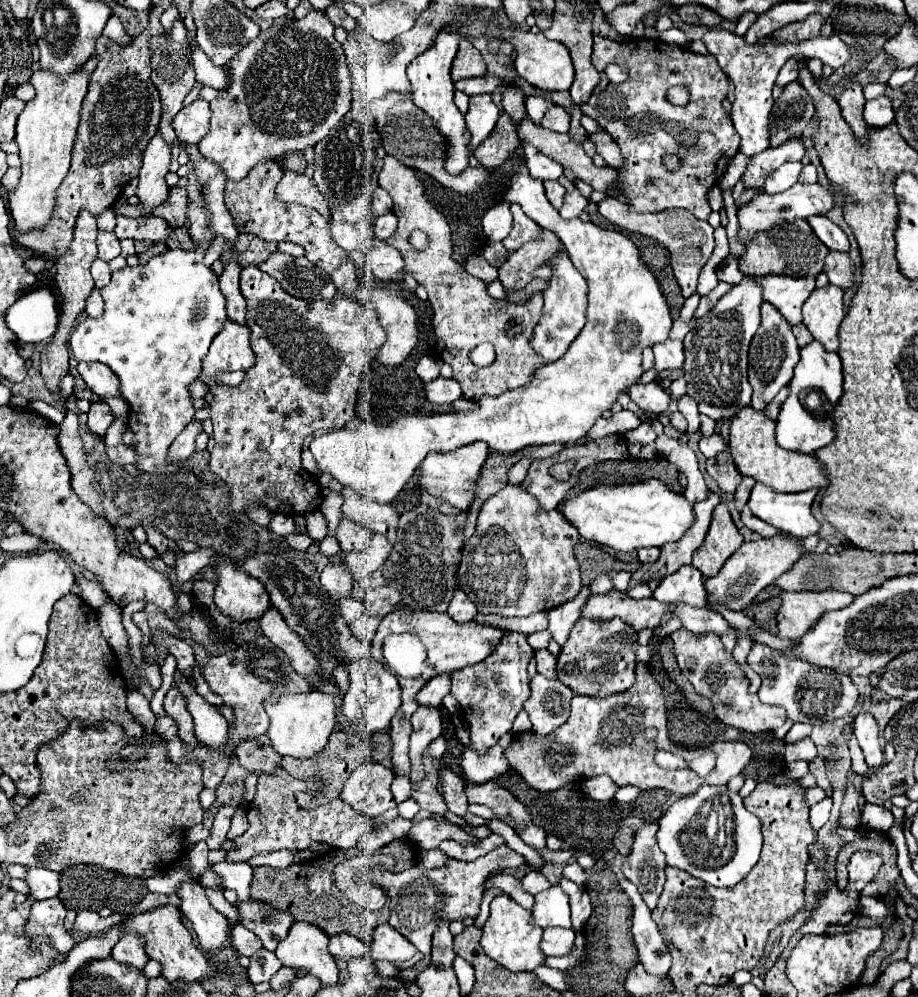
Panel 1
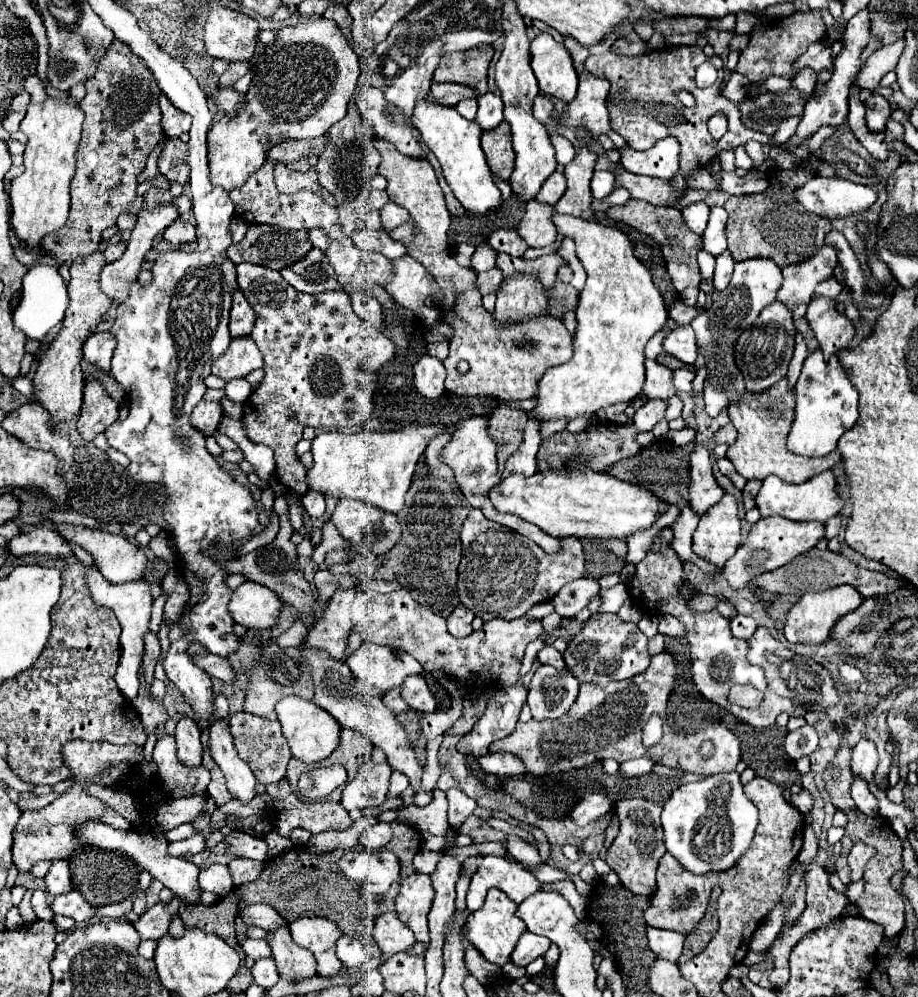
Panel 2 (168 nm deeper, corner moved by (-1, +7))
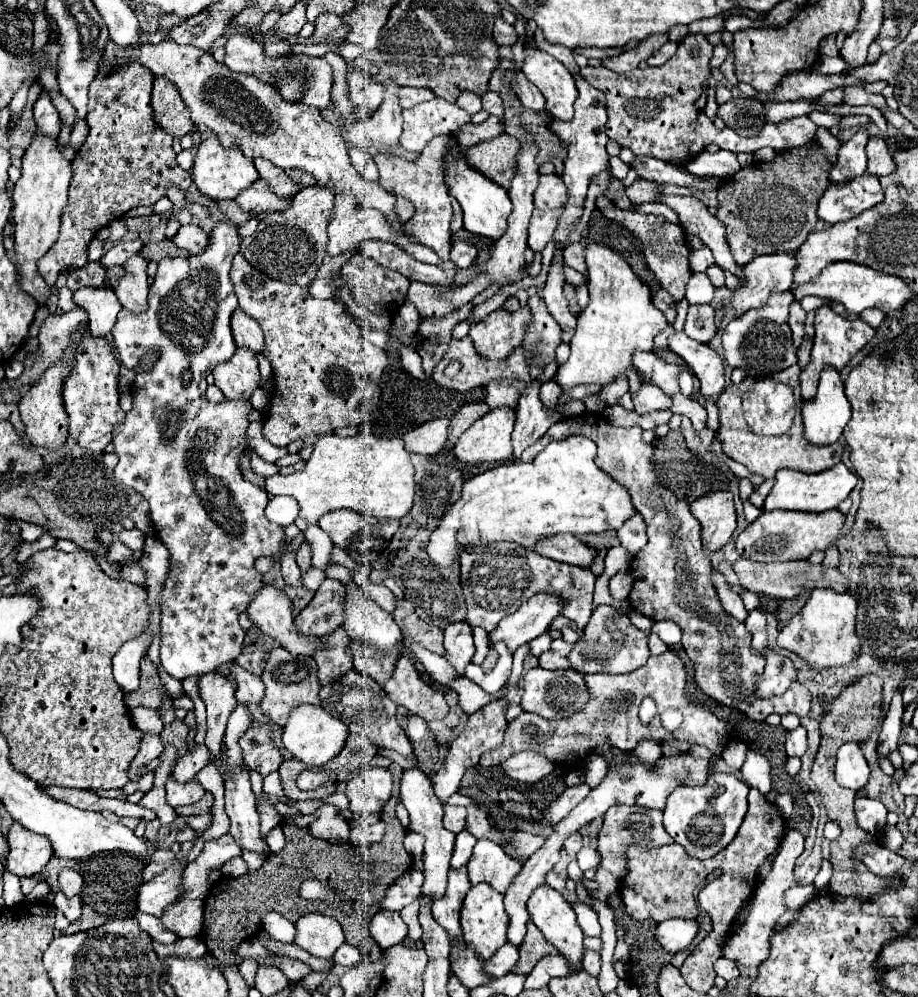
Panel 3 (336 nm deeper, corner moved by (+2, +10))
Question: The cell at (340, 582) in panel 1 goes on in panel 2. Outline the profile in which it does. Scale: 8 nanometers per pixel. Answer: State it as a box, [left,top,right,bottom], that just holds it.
[307,589,357,659]

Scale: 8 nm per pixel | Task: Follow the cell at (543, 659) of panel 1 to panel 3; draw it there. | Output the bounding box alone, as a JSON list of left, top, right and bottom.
[538,638,572,670]

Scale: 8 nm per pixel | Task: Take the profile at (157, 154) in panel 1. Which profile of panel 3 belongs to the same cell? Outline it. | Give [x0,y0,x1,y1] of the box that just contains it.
[114,254,148,314]

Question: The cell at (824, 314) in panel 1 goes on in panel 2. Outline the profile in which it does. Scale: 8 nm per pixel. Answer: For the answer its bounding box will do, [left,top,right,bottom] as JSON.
[805,297,855,359]

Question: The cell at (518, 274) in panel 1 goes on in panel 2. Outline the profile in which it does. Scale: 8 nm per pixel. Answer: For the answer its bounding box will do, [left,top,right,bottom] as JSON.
[493,273,547,321]

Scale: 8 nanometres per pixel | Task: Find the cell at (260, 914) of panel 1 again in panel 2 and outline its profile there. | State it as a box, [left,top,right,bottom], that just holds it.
[265,923,315,981]

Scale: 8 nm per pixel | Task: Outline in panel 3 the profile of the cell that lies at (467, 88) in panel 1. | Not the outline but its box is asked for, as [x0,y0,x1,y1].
[398,88,434,108]

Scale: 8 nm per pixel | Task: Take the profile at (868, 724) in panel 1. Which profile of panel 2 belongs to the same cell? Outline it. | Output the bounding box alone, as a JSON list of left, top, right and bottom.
[851,739,879,785]

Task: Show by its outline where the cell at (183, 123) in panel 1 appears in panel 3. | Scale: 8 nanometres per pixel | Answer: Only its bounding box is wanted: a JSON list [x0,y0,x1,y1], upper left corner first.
[152,78,194,138]

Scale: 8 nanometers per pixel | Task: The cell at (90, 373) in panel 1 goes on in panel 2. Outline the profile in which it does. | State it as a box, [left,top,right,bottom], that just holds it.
[83,333,113,373]

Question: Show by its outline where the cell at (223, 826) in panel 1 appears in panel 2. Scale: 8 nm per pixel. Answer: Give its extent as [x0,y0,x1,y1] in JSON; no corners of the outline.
[203,749,233,807]

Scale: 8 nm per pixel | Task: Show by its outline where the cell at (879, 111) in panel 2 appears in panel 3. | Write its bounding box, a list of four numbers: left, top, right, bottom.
[828,130,868,184]

